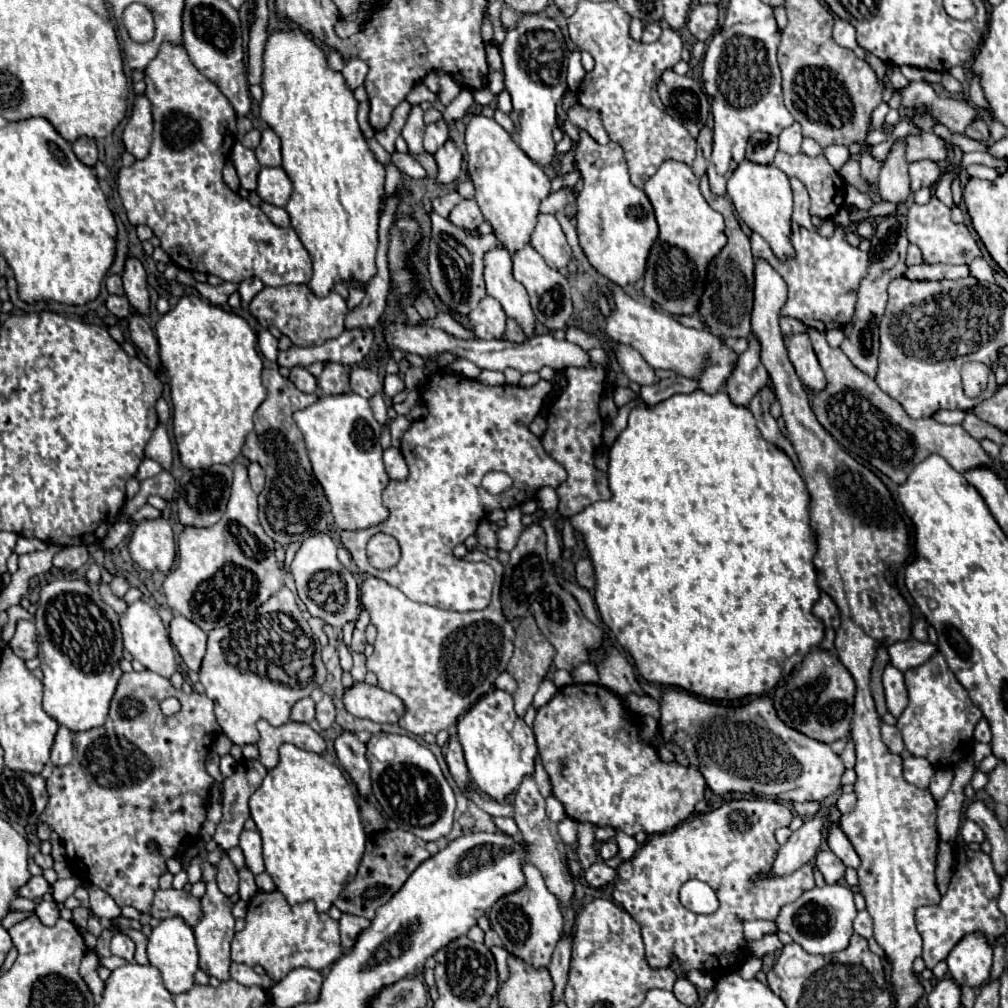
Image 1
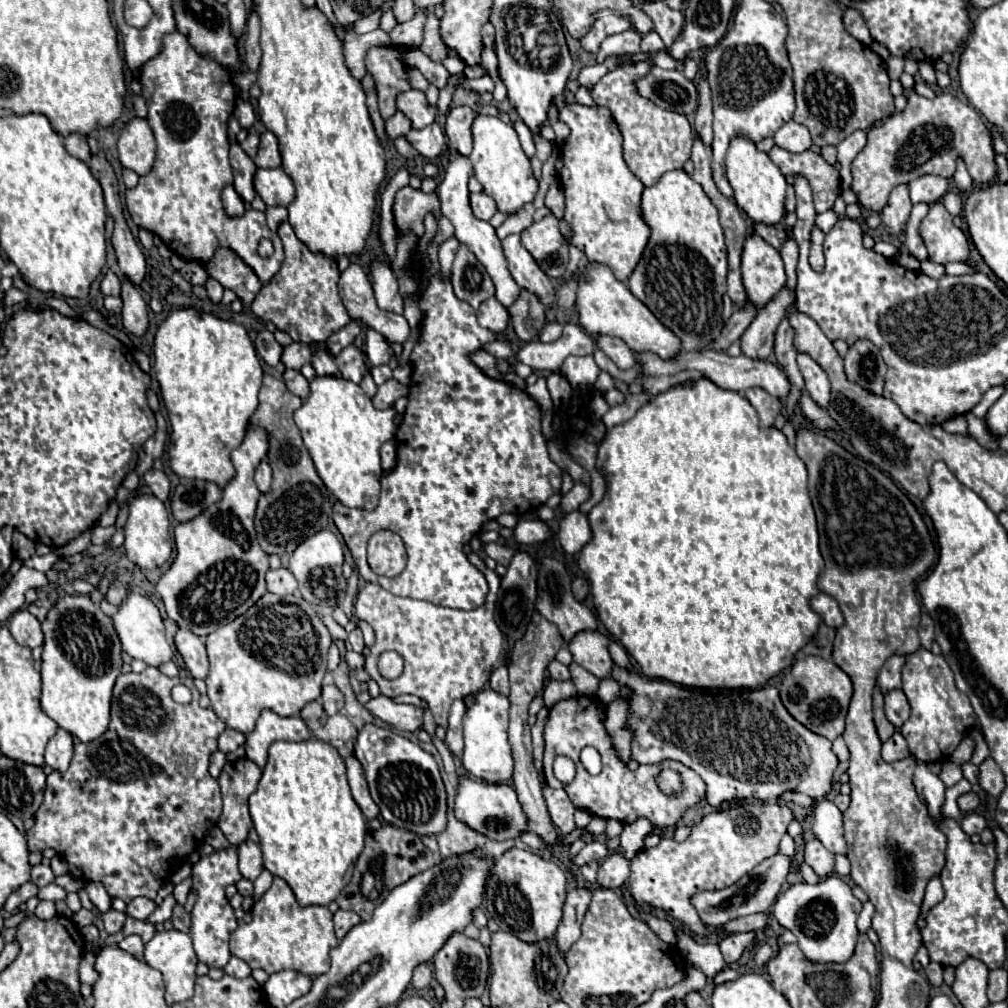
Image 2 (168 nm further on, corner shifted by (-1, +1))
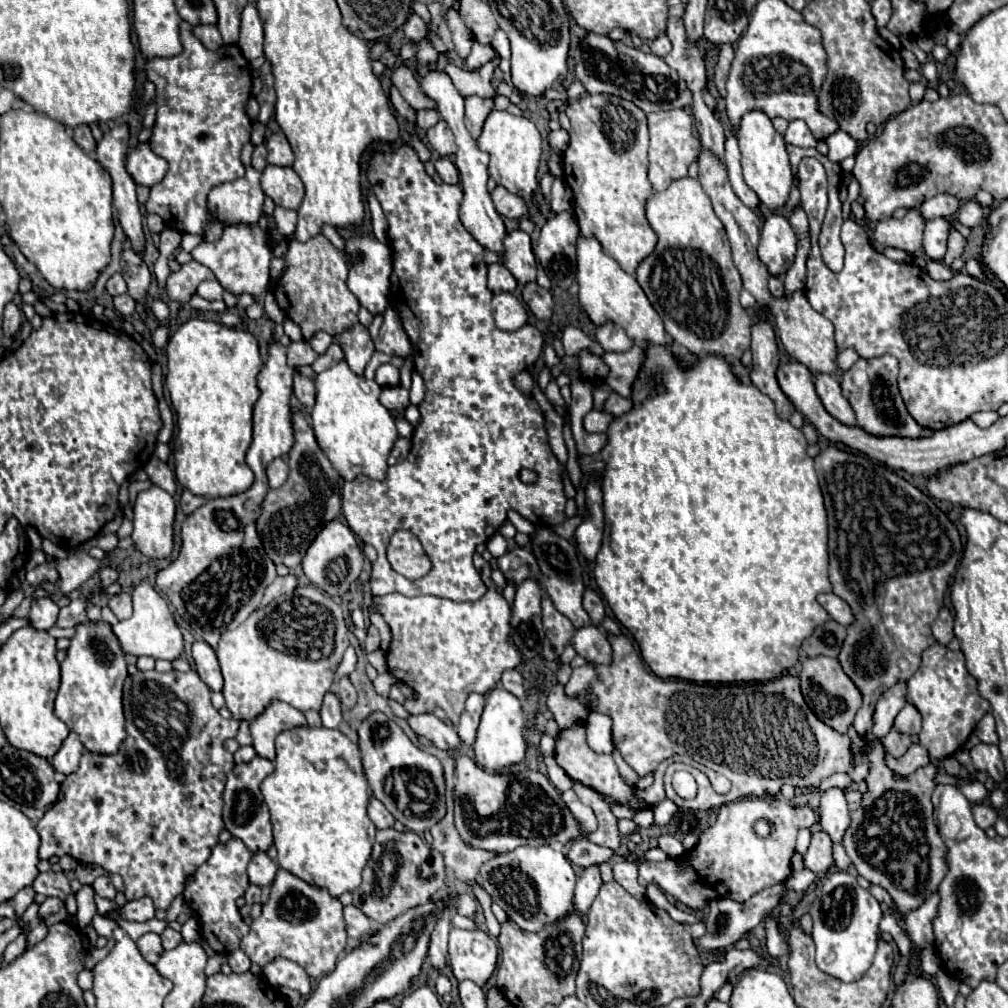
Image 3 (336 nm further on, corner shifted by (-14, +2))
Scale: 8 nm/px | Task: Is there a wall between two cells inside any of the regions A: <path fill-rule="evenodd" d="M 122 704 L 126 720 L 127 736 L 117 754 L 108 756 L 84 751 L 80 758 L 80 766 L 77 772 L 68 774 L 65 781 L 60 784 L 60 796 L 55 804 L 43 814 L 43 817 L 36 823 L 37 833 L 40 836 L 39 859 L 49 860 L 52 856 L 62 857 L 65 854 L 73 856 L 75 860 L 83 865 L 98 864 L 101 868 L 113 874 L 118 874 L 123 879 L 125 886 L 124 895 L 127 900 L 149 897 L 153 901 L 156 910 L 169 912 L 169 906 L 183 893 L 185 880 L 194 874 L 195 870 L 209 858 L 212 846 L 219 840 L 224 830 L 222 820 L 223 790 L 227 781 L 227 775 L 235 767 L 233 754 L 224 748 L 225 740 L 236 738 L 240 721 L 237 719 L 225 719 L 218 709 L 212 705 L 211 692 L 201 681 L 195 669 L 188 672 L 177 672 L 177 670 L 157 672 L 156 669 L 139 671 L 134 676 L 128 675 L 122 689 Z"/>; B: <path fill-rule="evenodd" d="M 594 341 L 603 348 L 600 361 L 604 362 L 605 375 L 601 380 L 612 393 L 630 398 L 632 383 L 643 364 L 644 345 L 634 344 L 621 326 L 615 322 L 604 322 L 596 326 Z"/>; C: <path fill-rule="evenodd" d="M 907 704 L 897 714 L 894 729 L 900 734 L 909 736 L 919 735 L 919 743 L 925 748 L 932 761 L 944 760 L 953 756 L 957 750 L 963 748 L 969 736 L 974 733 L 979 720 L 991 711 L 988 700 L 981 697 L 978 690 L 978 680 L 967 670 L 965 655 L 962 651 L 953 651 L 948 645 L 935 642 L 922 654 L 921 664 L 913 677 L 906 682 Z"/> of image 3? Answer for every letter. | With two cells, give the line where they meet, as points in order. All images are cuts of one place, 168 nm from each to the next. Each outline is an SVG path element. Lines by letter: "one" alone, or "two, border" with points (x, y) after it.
A: one
B: two, border (634, 344), (626, 350), (604, 351)
C: two, border (907, 703), (910, 703), (920, 715), (921, 728), (918, 734)

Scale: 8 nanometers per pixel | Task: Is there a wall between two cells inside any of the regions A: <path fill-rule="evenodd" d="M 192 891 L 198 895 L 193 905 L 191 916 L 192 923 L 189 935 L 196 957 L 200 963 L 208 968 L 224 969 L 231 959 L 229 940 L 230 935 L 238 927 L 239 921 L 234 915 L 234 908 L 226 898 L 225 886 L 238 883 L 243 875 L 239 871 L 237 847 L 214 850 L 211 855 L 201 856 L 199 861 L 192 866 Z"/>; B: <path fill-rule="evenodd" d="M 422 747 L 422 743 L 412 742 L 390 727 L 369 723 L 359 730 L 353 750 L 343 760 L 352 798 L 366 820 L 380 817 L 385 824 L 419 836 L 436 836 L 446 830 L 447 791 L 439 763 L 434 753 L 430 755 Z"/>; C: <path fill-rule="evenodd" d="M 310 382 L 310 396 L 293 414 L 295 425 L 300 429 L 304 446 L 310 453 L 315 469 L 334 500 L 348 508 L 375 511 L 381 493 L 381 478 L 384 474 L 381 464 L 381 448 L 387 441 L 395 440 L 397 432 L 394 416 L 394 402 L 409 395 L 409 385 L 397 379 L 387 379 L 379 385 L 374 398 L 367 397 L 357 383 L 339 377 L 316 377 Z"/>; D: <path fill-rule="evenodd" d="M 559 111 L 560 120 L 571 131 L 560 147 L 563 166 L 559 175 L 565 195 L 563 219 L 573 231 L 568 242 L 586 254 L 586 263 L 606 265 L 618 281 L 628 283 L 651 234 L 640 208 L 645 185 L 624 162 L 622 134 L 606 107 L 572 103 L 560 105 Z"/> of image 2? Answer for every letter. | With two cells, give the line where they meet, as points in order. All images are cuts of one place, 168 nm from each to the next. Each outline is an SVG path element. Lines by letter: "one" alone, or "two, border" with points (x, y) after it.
A: one
B: two, border (352, 750), (363, 766), (369, 794), (378, 807), (378, 814), (380, 816)
C: two, border (371, 398), (371, 402), (377, 408), (382, 409), (392, 406)
D: one

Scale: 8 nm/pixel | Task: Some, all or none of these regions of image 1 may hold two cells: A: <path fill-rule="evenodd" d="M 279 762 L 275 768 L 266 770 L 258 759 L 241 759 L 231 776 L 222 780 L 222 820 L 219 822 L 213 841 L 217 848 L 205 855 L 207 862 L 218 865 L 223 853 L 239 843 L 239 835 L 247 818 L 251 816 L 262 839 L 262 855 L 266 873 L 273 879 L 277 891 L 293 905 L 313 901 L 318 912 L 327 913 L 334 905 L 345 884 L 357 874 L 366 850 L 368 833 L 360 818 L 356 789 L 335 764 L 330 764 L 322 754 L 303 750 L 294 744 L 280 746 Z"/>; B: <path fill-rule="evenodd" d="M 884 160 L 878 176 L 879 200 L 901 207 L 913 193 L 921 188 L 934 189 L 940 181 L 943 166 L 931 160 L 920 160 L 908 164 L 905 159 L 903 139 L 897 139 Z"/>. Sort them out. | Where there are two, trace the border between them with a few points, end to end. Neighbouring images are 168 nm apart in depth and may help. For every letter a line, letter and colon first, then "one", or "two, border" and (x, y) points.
A: two, border (267, 771), (261, 783), (248, 799), (247, 804), (250, 815)
B: two, border (908, 164), (909, 188), (912, 193)

